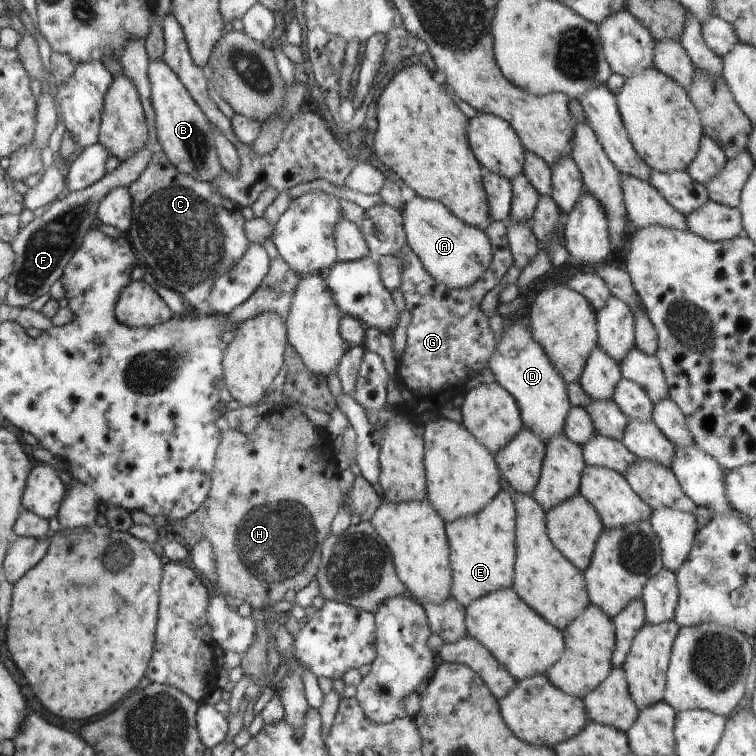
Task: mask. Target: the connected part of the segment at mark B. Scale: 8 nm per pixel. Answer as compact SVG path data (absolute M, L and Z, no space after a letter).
M163 60L149 61L148 80L150 80L151 101L155 114L156 140L162 146L166 158L170 160L170 164L174 164L178 168L178 172L191 176L200 182L213 183L222 174L223 168L220 164L216 146L214 146L214 136L212 136L210 121L196 102L192 100L178 76L166 66Z

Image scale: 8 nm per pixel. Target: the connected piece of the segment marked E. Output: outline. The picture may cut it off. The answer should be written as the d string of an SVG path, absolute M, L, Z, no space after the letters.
M502 488L478 514L445 523L445 533L450 547L451 594L458 604L467 607L477 598L513 586L516 558L515 528L514 500L512 494Z

